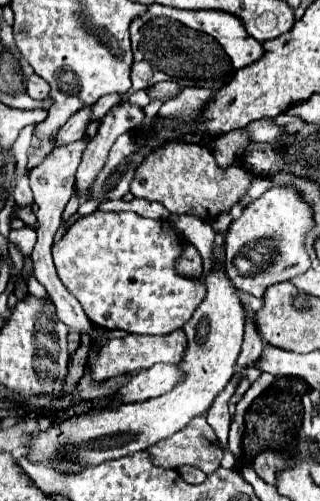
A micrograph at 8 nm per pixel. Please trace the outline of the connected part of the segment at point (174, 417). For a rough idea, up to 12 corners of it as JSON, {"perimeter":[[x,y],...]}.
{"perimeter":[[217,268],[183,326],[183,380],[171,392],[33,434],[55,452],[103,464],[187,426],[233,376],[241,296]]}

